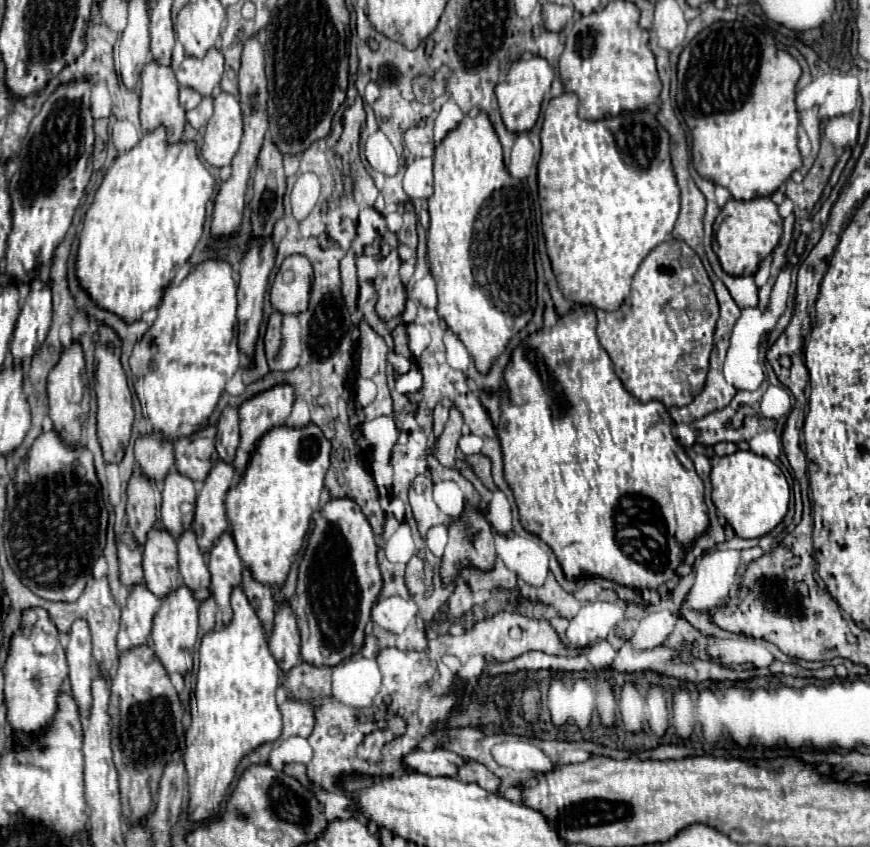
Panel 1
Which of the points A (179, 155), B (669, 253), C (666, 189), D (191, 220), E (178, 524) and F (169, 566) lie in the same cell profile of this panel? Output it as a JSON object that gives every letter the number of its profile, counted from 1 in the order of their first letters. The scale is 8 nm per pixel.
{"A":1,"B":2,"C":3,"D":1,"E":4,"F":5}

